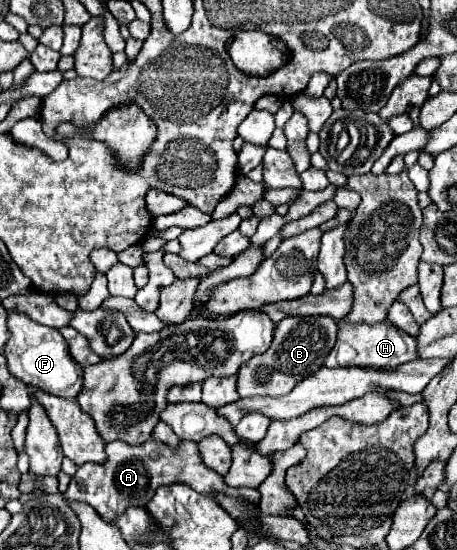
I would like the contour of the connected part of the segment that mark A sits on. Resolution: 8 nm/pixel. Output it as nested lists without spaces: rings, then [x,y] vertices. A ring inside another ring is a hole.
[[[149,439],[141,445],[129,445],[125,441],[111,441],[105,445],[107,461],[105,463],[85,463],[77,469],[77,473],[71,477],[69,489],[63,493],[65,499],[71,501],[83,501],[89,503],[105,521],[113,521],[113,517],[121,515],[127,507],[145,507],[155,491],[163,485],[171,483],[185,483],[191,485],[195,491],[211,493],[211,491],[223,491],[229,495],[241,495],[245,501],[255,503],[259,501],[257,489],[231,489],[225,485],[223,477],[219,473],[213,473],[213,469],[205,467],[195,441],[183,441],[179,449],[169,449],[167,445]]]

